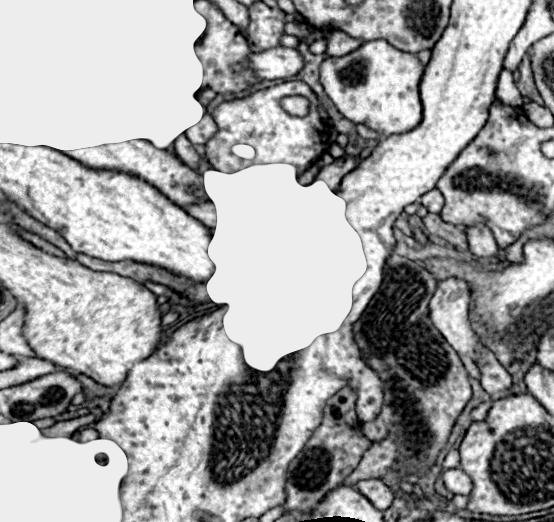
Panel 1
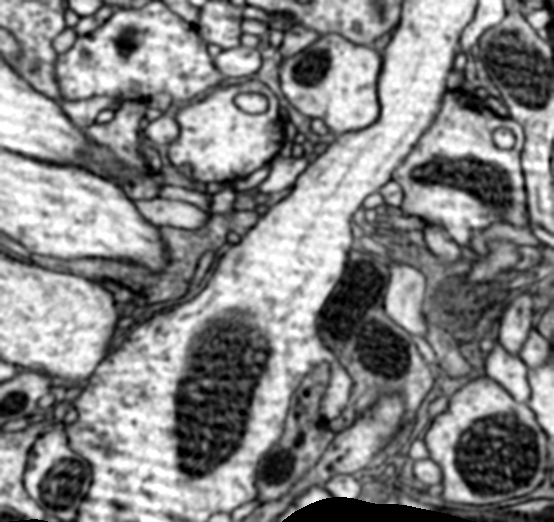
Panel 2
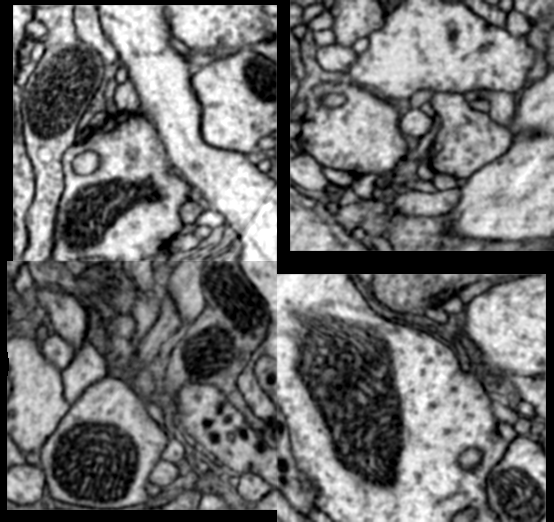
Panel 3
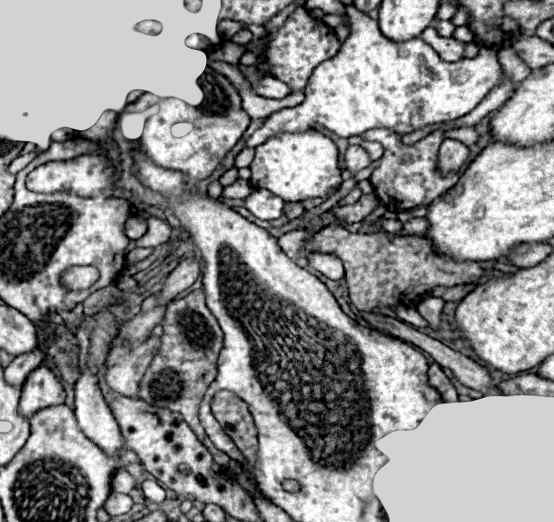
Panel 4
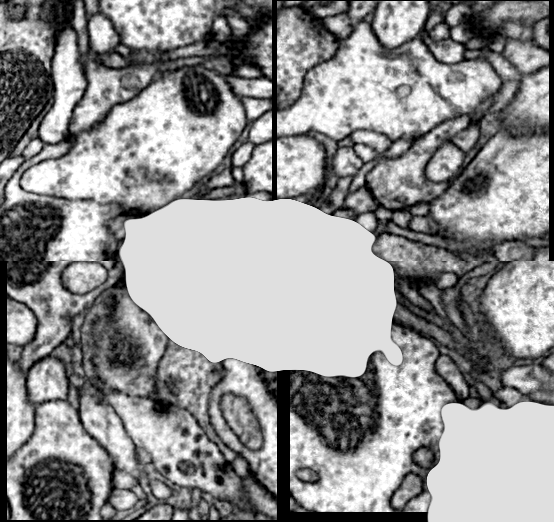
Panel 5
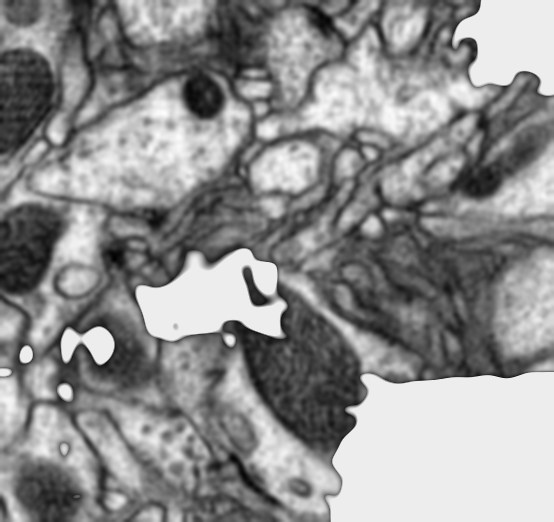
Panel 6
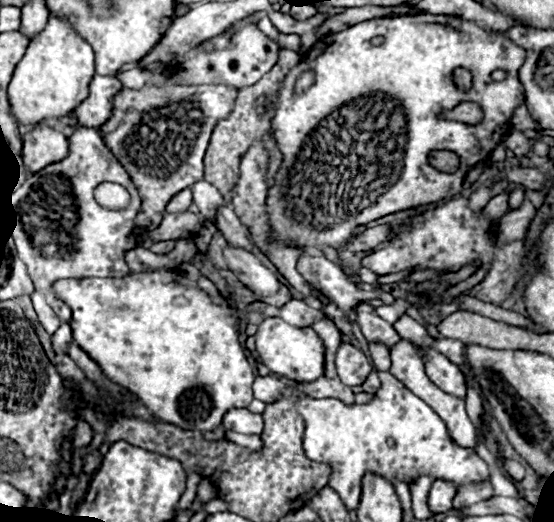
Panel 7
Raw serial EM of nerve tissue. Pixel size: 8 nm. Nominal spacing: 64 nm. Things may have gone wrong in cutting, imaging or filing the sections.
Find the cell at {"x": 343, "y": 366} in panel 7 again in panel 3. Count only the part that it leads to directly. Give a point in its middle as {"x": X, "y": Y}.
{"x": 416, "y": 123}

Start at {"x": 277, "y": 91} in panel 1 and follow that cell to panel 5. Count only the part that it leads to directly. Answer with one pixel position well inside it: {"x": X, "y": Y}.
{"x": 287, "y": 168}

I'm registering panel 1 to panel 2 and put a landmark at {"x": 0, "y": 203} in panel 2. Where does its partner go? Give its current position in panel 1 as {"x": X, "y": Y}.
{"x": 42, "y": 199}

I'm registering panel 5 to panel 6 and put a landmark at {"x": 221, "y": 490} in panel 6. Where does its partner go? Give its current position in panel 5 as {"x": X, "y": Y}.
{"x": 227, "y": 488}

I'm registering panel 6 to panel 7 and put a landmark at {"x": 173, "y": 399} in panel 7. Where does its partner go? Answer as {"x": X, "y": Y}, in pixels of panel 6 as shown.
{"x": 177, "y": 97}

